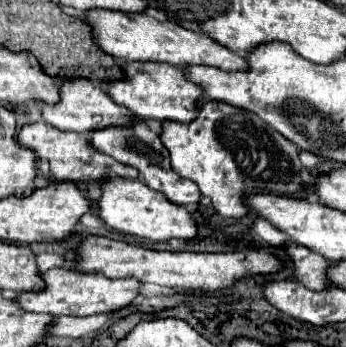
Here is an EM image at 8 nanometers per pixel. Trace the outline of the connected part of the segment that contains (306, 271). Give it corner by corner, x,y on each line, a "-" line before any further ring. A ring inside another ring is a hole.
286,245
284,251
292,259
294,279
298,283
302,283
306,289
324,289
328,285
326,267
330,265
330,261
318,257
318,253
310,253
310,249
306,247

